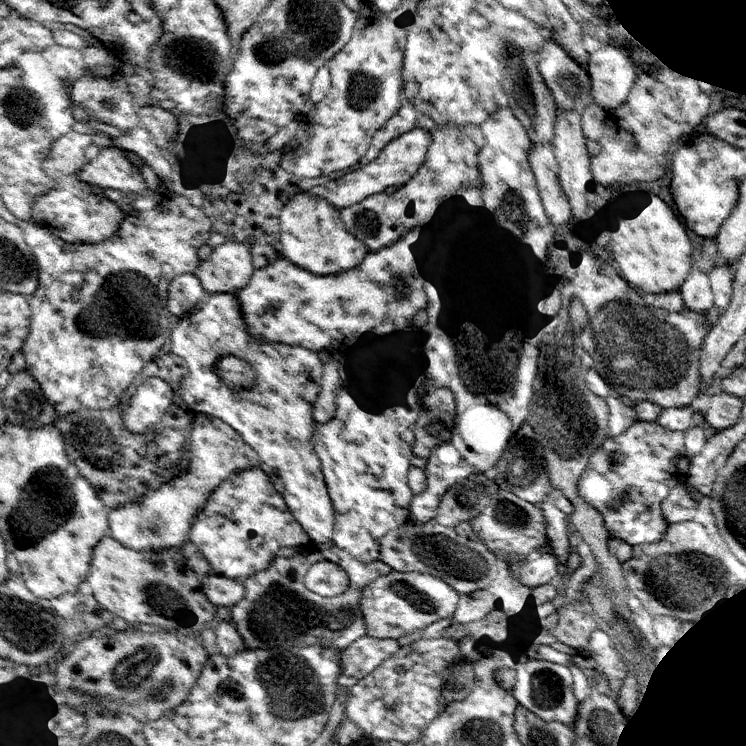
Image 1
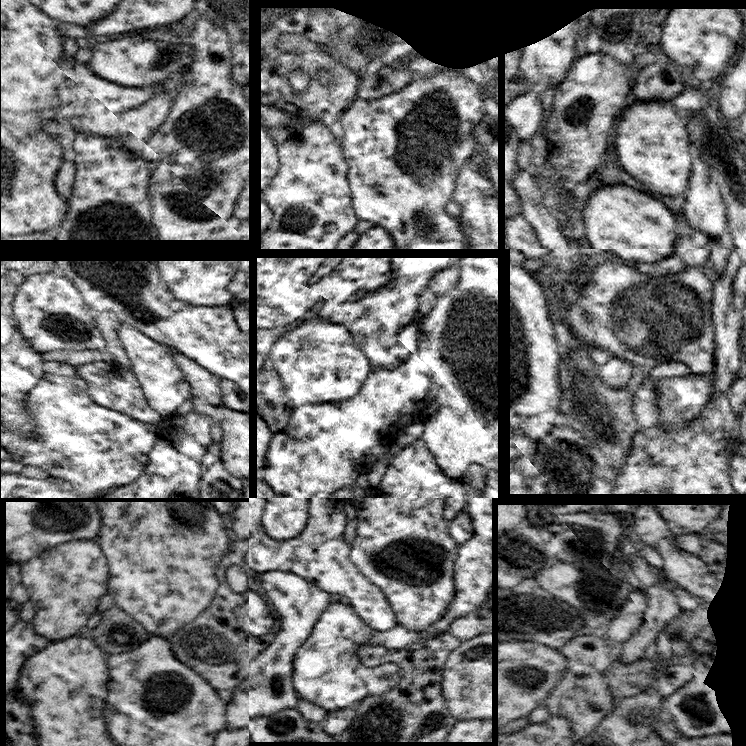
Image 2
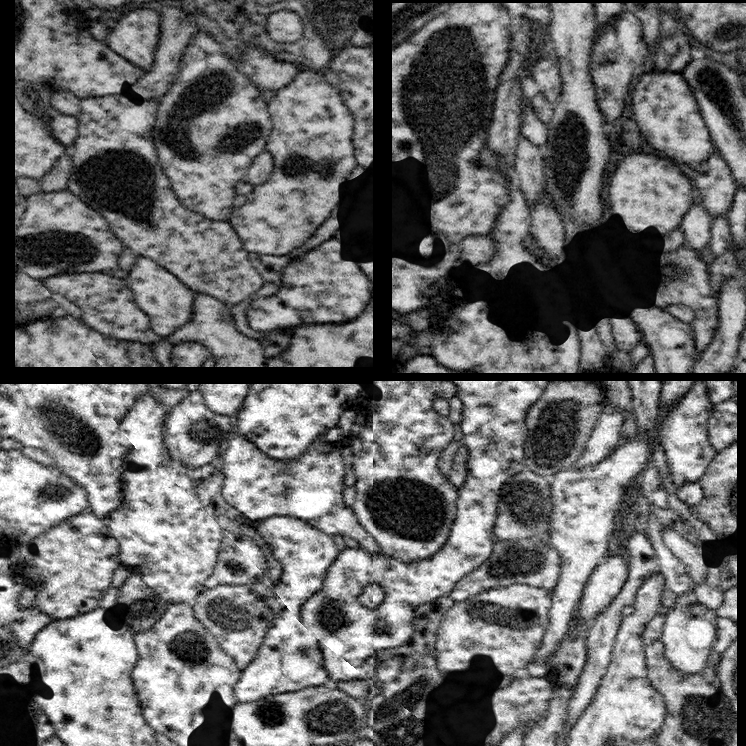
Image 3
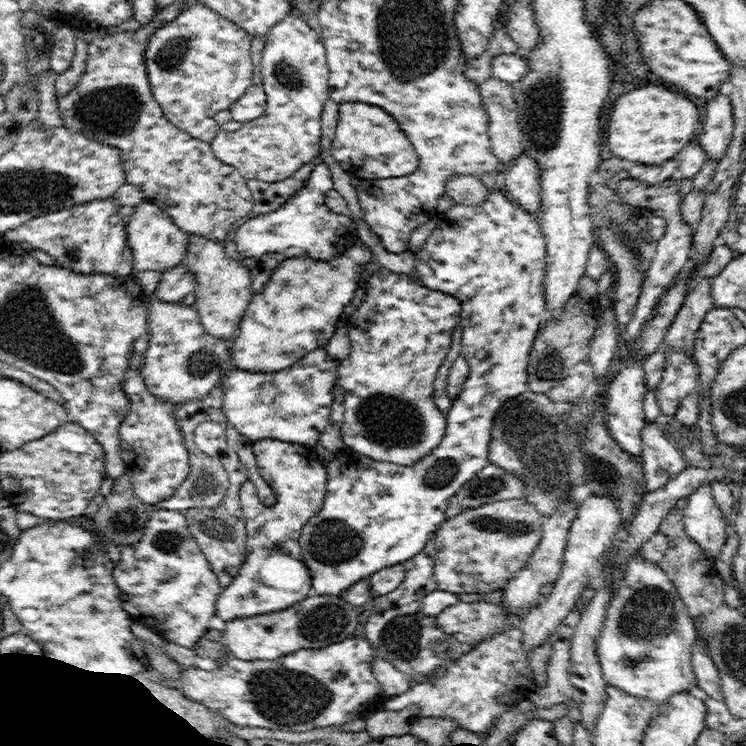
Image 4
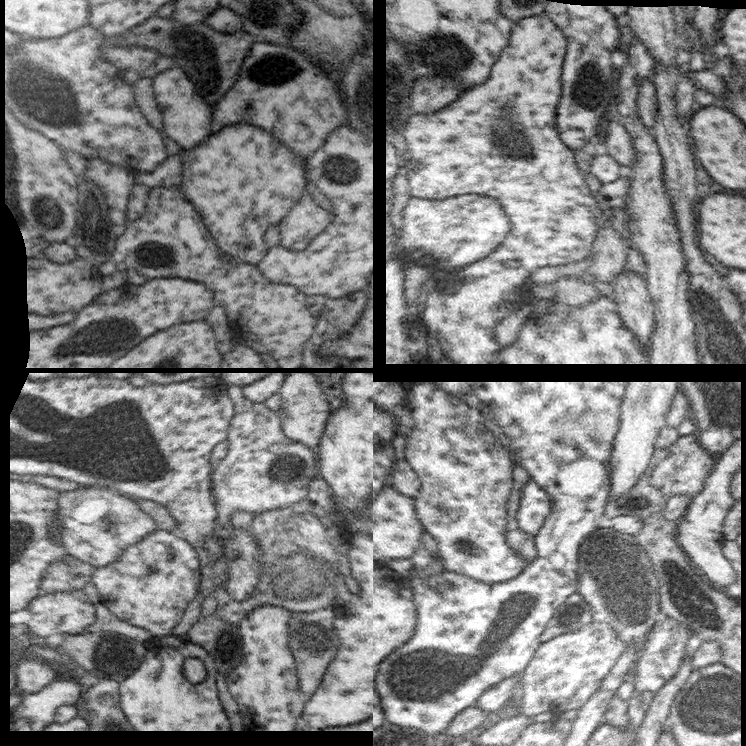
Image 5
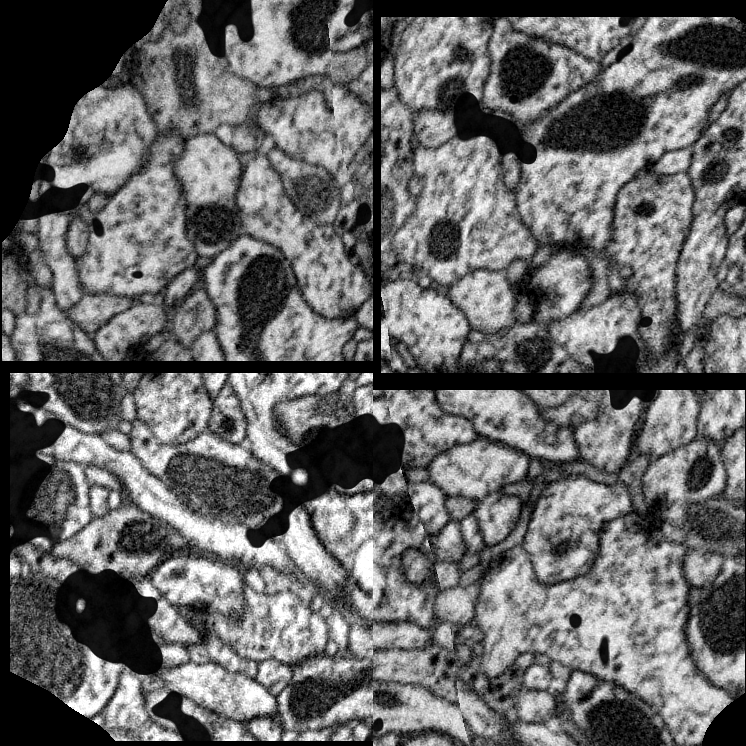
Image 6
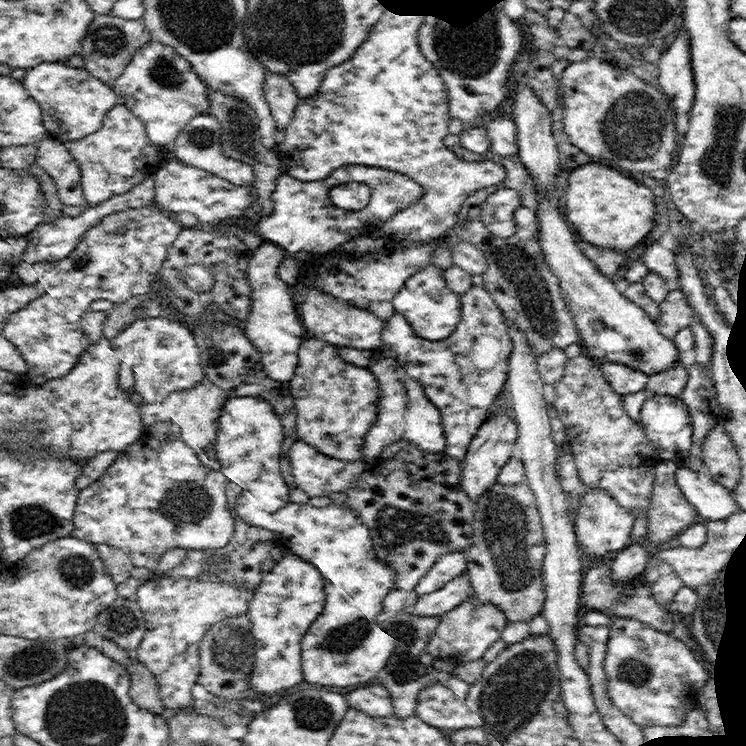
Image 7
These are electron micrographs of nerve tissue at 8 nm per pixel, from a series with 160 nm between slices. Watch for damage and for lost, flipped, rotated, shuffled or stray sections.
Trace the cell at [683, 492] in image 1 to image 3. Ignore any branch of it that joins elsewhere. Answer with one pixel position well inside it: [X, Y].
[729, 423]

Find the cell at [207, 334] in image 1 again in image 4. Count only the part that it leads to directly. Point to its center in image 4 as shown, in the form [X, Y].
[299, 403]

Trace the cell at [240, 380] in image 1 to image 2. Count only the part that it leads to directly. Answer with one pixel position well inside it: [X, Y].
[319, 450]

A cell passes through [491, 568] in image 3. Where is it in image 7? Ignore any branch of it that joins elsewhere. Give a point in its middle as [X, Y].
[452, 566]

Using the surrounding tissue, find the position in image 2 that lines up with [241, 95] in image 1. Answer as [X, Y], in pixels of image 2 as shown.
[171, 272]

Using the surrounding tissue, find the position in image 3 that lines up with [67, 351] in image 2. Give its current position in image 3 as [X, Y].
[69, 271]

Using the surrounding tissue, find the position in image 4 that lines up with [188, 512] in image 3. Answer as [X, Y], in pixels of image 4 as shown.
[169, 418]

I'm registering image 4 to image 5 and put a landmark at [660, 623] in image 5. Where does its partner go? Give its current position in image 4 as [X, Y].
[580, 518]

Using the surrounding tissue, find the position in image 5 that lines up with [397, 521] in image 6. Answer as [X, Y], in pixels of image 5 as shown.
[513, 431]

